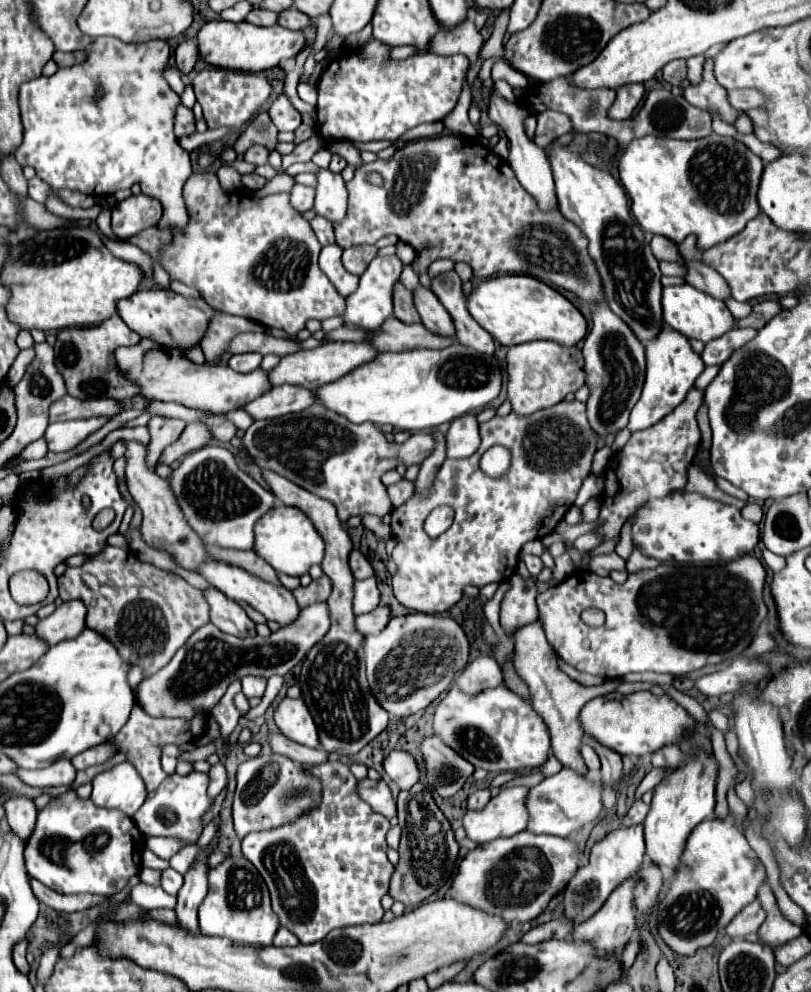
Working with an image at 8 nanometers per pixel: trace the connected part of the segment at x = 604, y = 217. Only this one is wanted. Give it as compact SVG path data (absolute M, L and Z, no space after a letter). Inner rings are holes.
M552 141L546 149L552 167L556 197L564 217L574 221L590 239L590 253L602 275L608 307L634 331L646 345L664 325L662 321L662 283L658 261L644 239L640 225L634 221L622 185L604 169L588 165L576 151Z

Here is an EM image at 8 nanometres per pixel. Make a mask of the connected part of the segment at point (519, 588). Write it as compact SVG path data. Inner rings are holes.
M520 573L512 575L510 589L504 593L504 599L500 603L500 623L508 635L512 635L514 629L538 619L536 595L536 581L524 579Z

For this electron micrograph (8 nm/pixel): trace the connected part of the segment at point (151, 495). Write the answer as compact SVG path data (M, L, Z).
M126 441L128 443L128 451L126 451L126 481L128 481L128 491L132 493L132 499L136 501L136 505L142 511L142 537L148 545L162 549L166 553L170 553L174 557L174 561L178 563L178 567L188 569L198 573L200 565L206 563L210 557L210 553L206 551L206 547L202 545L200 537L196 537L196 533L192 533L192 529L188 529L188 523L184 521L184 515L180 513L180 507L176 505L176 499L172 497L172 491L168 489L168 483L164 479L160 479L154 469L146 467L146 447L140 445L138 441Z

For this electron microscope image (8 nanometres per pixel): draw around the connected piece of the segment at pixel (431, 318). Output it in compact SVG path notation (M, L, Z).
M426 287L416 289L414 301L426 329L432 329L432 333L442 337L456 337L456 327L450 313L444 309L440 299L430 289Z

